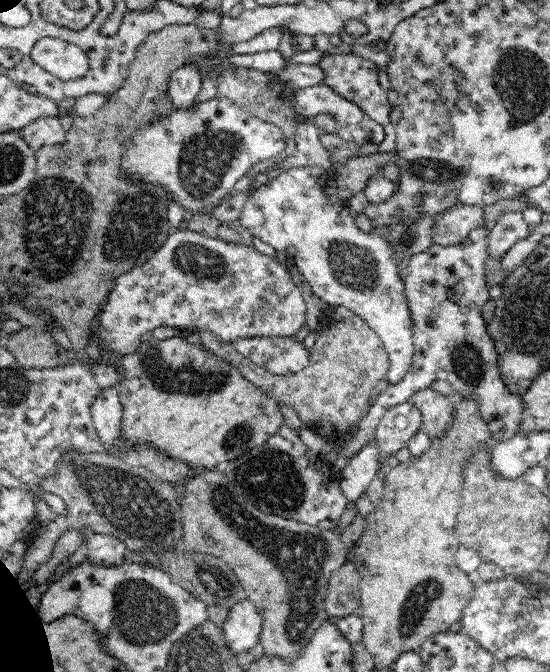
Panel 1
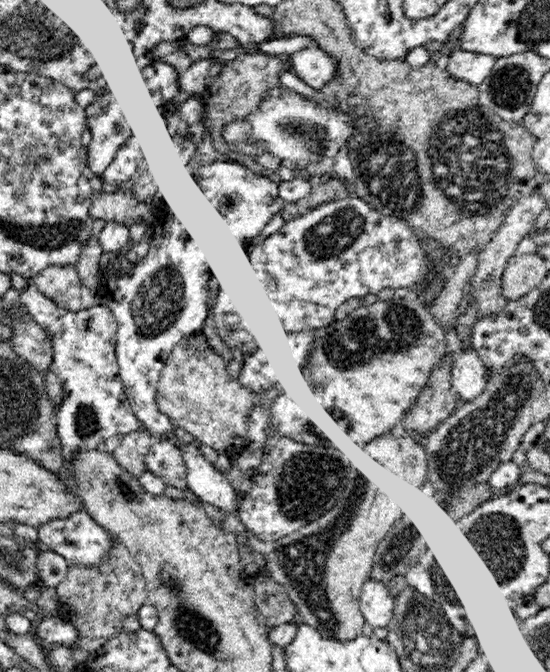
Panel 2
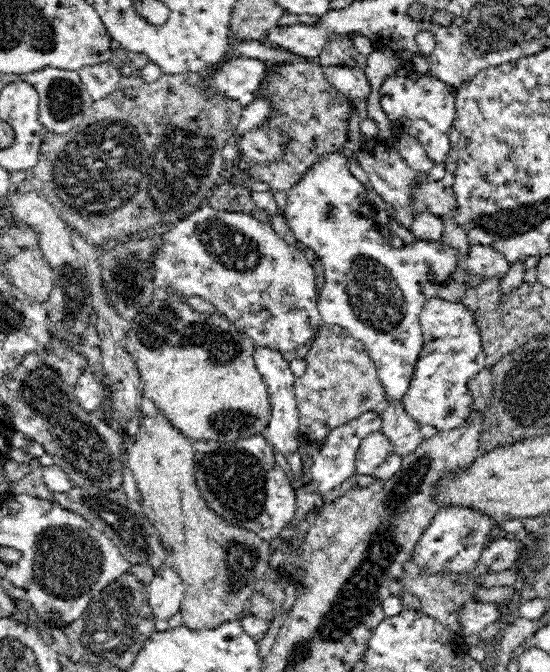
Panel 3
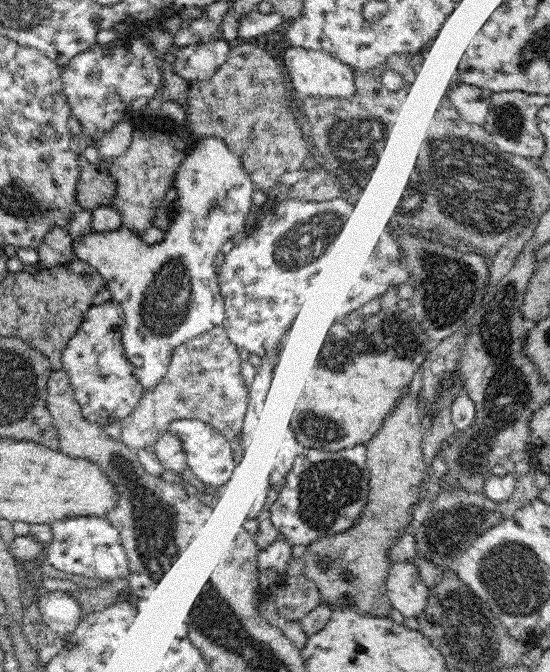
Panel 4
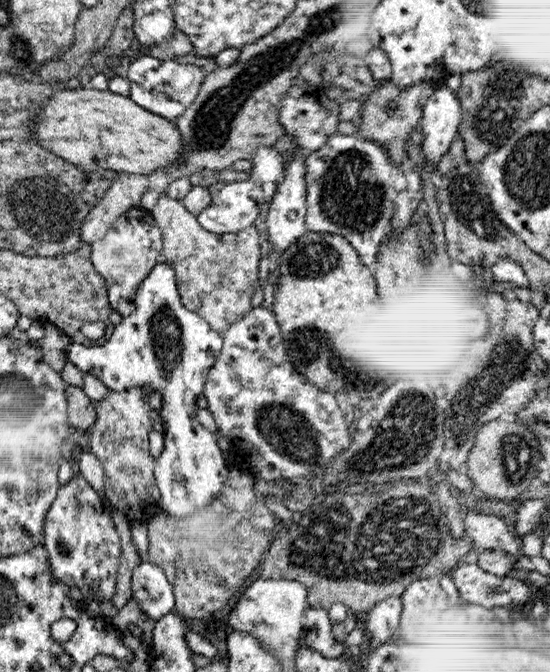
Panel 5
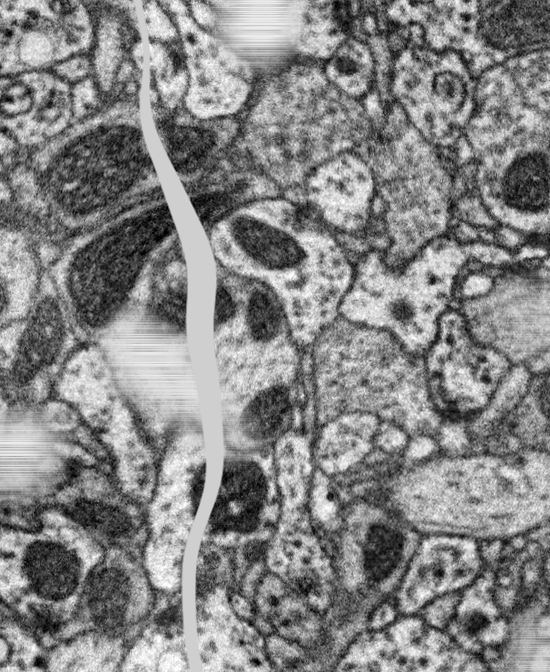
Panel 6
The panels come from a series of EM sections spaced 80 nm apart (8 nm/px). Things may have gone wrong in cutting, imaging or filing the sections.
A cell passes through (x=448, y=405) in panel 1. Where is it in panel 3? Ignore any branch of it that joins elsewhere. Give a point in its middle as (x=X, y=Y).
(x=341, y=383)

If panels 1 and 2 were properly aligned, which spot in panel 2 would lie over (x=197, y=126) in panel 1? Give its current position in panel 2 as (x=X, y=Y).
(x=303, y=102)

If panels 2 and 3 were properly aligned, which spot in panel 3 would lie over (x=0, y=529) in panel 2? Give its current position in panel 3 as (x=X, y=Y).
(x=543, y=515)

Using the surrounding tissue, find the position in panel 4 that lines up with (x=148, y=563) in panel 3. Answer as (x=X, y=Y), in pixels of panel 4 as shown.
(x=425, y=569)

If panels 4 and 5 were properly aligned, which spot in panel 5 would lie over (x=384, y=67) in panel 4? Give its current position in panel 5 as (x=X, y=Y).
(x=323, y=633)

